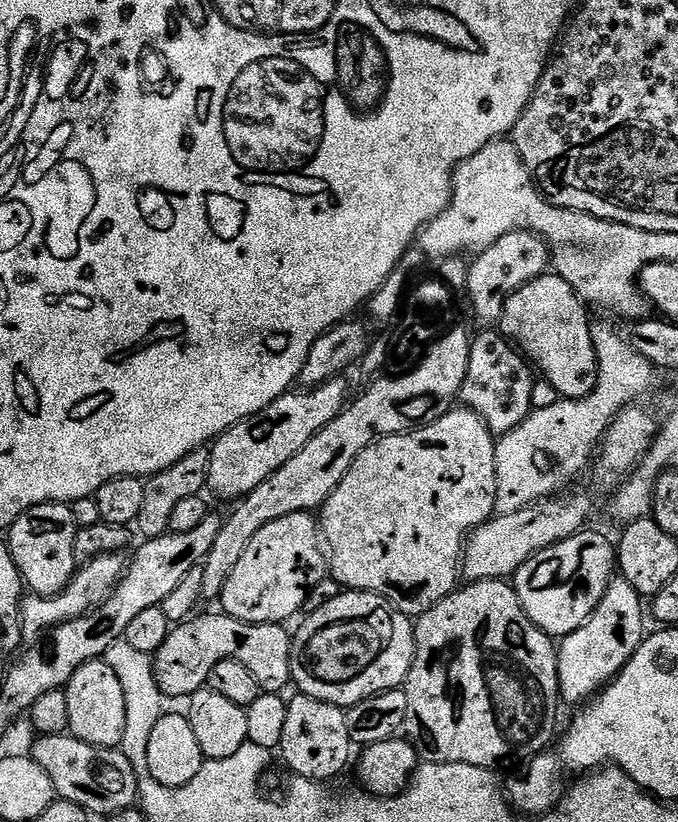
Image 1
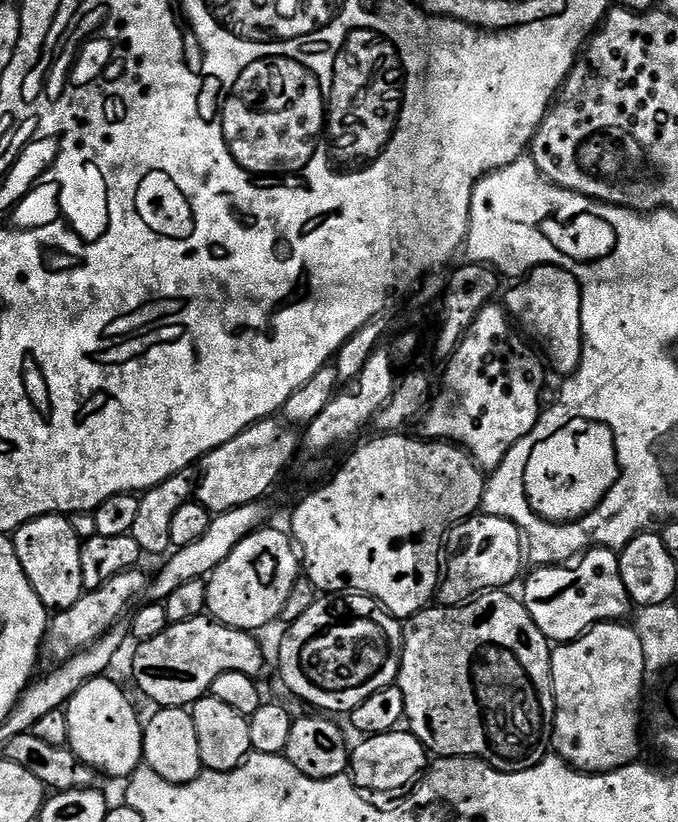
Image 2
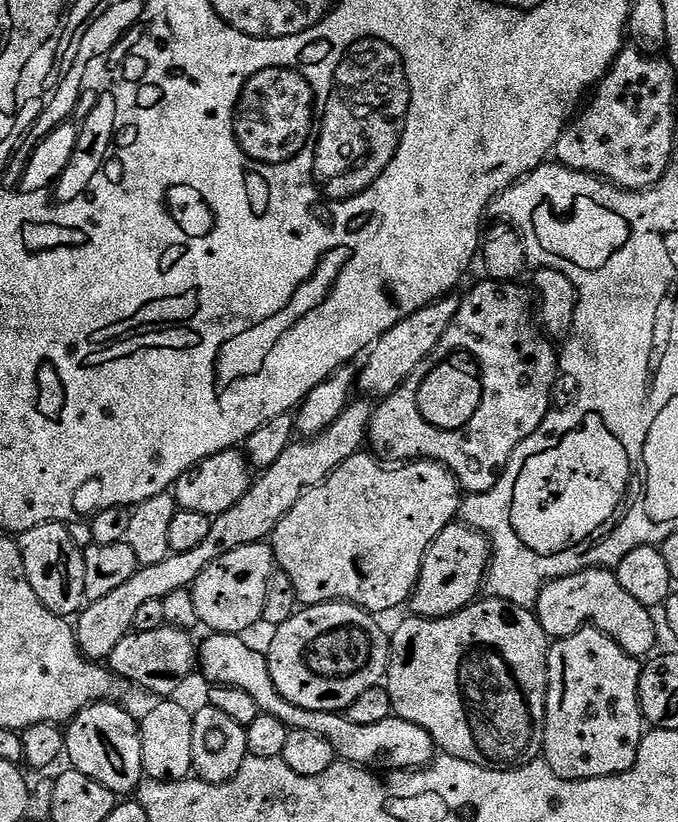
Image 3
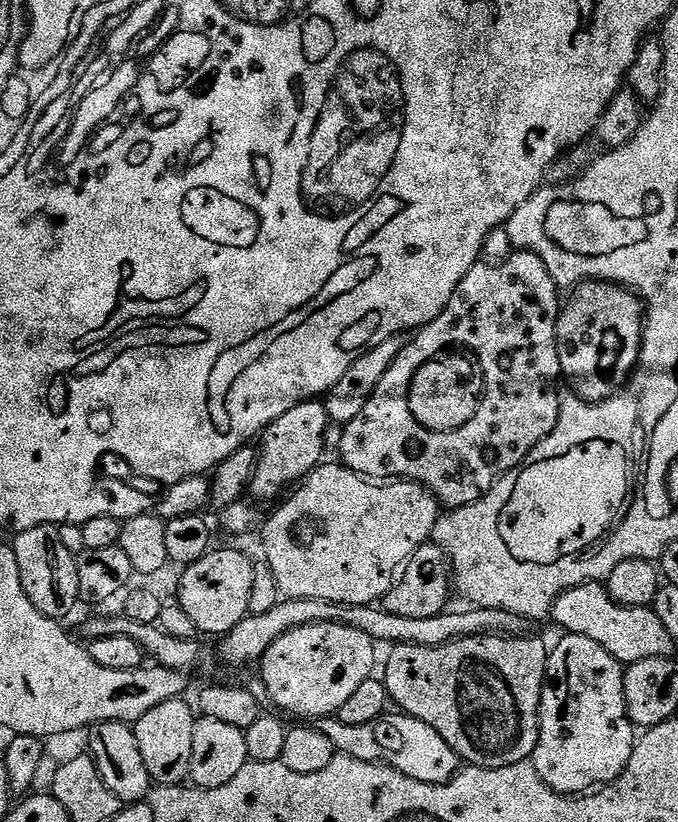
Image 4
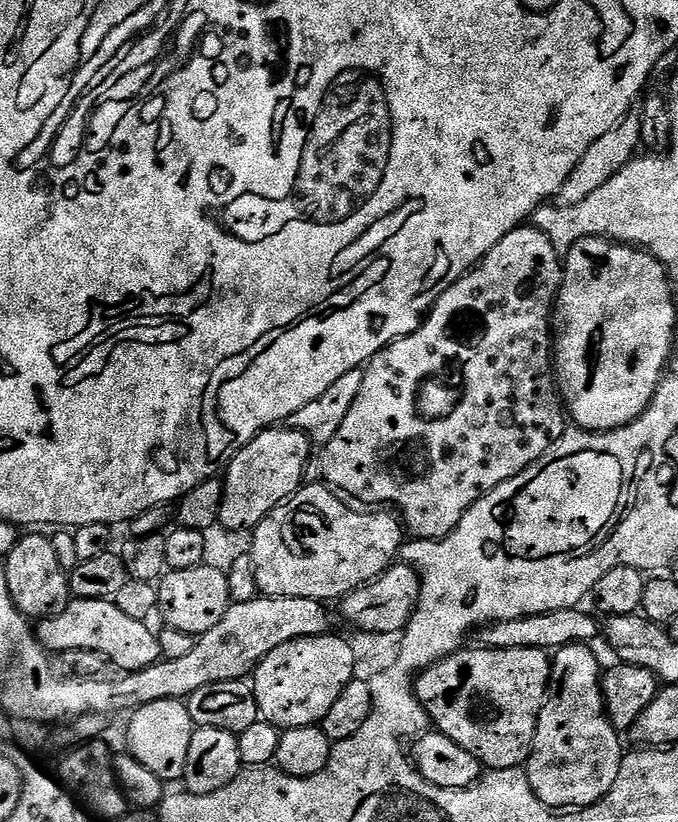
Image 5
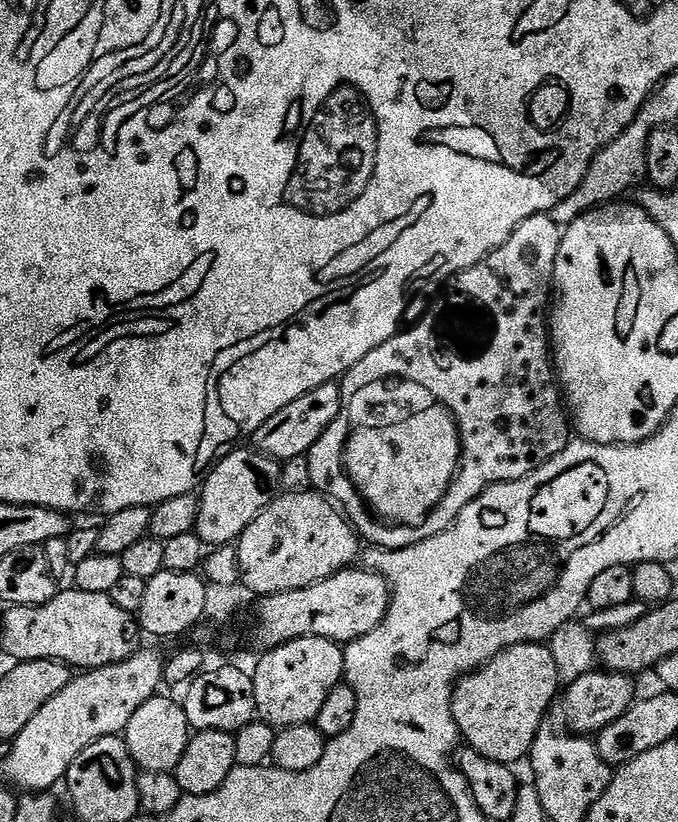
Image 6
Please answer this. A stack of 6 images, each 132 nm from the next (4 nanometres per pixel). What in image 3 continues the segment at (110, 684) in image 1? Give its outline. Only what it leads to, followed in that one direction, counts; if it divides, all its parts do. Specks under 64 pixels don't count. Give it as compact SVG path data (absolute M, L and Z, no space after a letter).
M101 702L83 708L66 728L66 760L77 772L94 778L106 790L124 798L135 793L145 779L142 742L137 717L132 717L116 702Z

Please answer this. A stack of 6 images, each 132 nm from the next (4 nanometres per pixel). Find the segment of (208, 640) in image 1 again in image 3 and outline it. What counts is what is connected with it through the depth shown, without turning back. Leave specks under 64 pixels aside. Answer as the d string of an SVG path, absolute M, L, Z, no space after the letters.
M167 626L158 630L146 630L145 632L131 631L127 636L114 646L114 650L108 655L107 667L121 681L129 680L148 692L153 692L156 698L168 698L180 688L180 683L198 668L198 644L189 633L181 628L169 628Z

